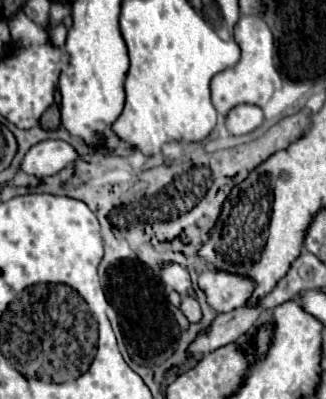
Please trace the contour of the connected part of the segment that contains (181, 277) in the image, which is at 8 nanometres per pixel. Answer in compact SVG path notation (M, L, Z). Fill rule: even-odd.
M163 262L161 264L161 280L171 286L173 290L177 290L179 294L187 294L191 292L191 278L189 272L175 262Z

